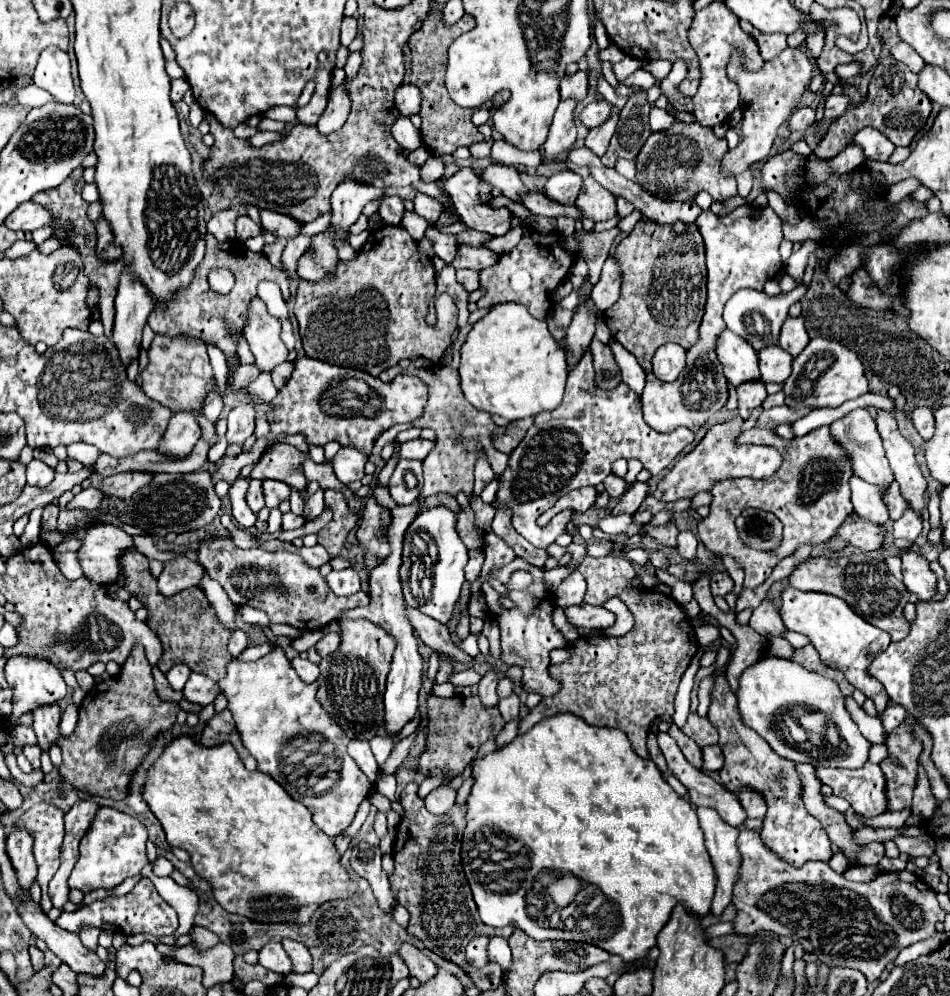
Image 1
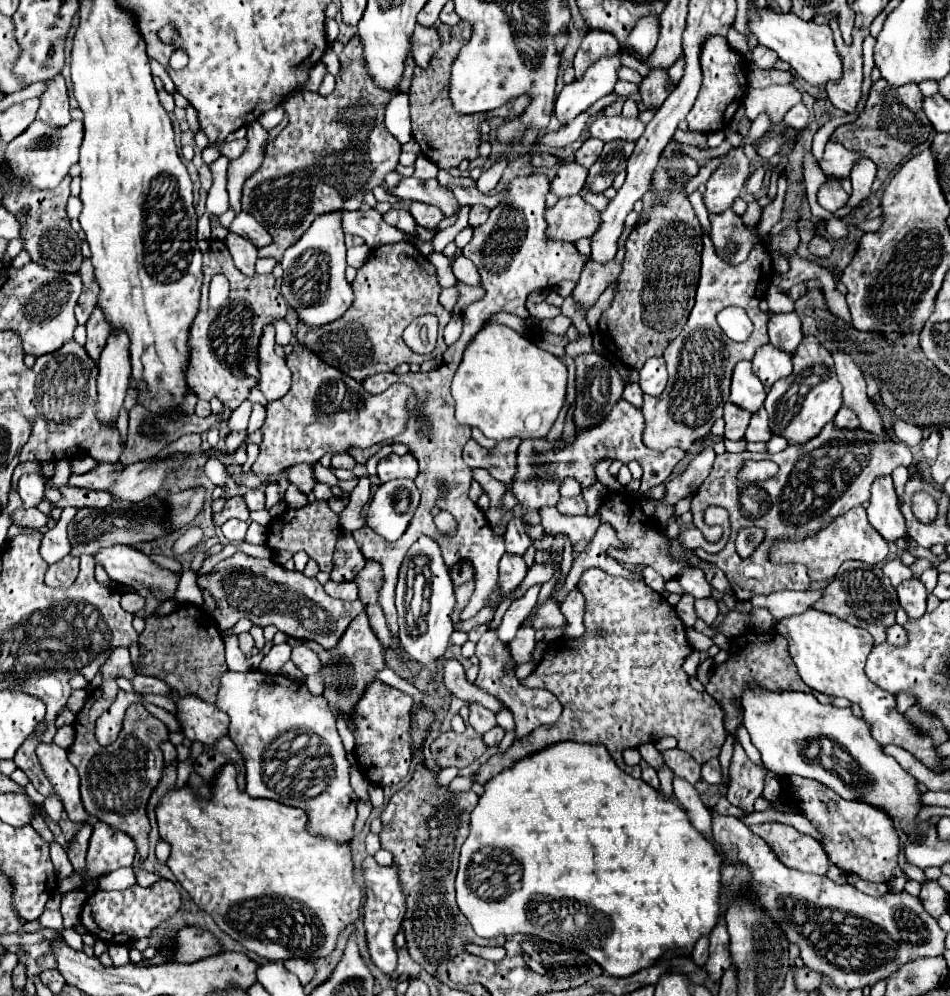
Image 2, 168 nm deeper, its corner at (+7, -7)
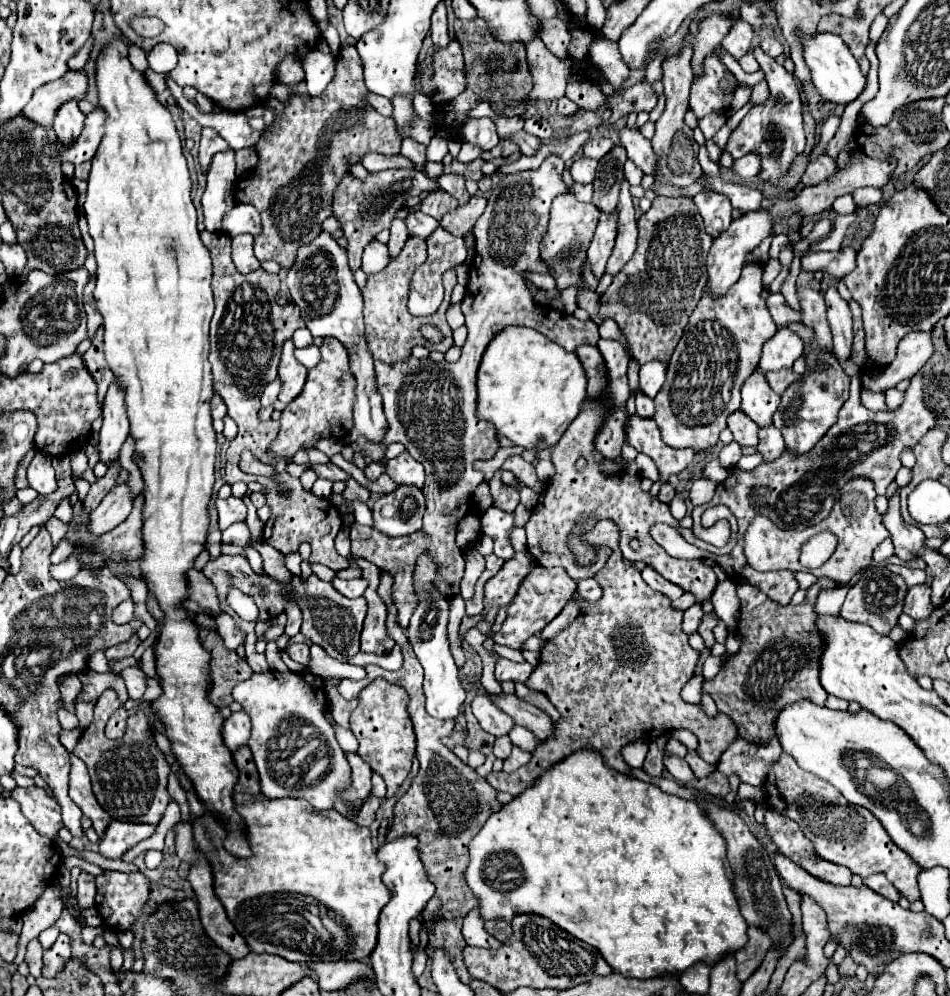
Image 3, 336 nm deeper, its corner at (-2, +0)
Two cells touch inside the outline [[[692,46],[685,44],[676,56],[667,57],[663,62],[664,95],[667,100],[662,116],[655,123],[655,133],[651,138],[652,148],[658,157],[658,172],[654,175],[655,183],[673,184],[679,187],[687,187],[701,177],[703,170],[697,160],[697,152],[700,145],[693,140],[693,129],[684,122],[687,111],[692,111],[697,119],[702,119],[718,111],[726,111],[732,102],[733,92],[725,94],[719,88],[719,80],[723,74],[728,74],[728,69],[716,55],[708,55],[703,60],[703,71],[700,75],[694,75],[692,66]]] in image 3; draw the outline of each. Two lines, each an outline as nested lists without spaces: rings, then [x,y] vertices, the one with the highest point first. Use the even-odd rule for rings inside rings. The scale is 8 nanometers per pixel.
[[[685,44],[676,56],[667,57],[663,62],[664,95],[667,100],[662,116],[655,123],[655,133],[651,138],[652,148],[658,157],[658,172],[654,175],[655,183],[673,184],[687,187],[701,177],[703,170],[697,160],[700,145],[693,140],[693,129],[684,122],[684,116],[689,109],[689,93],[693,83],[694,73],[691,66],[692,46]]]
[[[708,55],[703,60],[703,71],[694,75],[689,93],[689,109],[697,119],[702,119],[718,111],[726,111],[732,102],[733,92],[725,94],[719,88],[719,80],[728,69],[716,55]]]

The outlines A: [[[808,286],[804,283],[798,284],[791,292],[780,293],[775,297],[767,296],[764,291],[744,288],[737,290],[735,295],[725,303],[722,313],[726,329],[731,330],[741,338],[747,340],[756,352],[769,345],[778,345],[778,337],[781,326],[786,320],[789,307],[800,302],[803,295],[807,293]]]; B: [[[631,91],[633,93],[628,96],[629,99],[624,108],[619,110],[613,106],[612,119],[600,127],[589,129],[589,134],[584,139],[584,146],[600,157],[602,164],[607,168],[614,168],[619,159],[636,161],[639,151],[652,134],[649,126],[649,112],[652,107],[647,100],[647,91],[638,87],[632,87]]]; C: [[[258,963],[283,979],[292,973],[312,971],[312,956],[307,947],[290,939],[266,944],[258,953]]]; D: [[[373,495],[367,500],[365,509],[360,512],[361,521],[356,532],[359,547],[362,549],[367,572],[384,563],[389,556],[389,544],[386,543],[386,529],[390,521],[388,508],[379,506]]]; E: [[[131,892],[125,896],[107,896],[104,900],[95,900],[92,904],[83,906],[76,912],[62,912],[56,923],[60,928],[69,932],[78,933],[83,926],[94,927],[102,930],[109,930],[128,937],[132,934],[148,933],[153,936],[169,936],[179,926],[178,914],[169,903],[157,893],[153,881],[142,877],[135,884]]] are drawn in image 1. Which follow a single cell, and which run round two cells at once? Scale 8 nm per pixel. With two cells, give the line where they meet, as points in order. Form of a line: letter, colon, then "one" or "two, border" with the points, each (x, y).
A: one
B: two, border (620, 110), (608, 148), (601, 157)
C: two, border (282, 943), (281, 945), (288, 955), (294, 972)
D: one
E: one

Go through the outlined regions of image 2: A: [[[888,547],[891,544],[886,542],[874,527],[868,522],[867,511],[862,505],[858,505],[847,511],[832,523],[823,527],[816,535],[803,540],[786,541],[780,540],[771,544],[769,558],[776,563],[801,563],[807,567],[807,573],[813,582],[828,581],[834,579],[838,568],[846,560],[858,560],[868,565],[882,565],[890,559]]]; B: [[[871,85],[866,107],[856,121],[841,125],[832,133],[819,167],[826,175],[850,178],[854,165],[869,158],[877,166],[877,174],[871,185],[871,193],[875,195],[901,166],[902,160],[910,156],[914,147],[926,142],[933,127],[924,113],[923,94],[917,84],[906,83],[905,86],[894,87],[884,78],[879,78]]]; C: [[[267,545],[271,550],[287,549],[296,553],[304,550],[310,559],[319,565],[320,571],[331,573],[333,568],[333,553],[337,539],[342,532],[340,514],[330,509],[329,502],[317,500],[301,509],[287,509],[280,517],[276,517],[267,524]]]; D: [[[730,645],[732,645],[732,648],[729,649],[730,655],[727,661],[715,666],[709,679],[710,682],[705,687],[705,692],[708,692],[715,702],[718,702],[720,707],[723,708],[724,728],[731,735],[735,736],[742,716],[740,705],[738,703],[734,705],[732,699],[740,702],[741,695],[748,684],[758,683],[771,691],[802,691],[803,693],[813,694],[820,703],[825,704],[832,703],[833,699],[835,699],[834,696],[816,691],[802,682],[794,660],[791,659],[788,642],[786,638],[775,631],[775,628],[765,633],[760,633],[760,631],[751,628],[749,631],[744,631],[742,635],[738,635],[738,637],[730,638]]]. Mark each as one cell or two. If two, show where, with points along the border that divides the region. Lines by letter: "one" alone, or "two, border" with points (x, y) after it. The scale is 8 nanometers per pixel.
A: one
B: two, border (829, 142), (839, 142), (849, 149), (858, 149), (865, 157)
C: one
D: one

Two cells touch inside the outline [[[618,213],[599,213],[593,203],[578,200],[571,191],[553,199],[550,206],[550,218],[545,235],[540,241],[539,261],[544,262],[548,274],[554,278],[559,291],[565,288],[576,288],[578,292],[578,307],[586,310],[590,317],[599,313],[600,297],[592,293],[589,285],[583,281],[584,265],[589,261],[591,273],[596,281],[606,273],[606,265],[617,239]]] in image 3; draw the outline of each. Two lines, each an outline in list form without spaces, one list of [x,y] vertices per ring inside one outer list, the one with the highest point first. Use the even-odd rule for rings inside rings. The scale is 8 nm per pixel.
[[[571,191],[553,199],[550,206],[550,218],[545,235],[540,241],[539,261],[544,262],[548,274],[554,278],[559,291],[565,288],[576,288],[578,292],[578,307],[586,310],[590,317],[599,313],[600,297],[592,293],[589,285],[583,281],[584,265],[587,250],[594,238],[600,218],[599,209],[593,203],[578,200]]]
[[[600,213],[598,226],[596,227],[594,238],[587,250],[586,261],[589,261],[591,273],[596,281],[606,273],[606,265],[617,239],[617,219],[618,213]]]

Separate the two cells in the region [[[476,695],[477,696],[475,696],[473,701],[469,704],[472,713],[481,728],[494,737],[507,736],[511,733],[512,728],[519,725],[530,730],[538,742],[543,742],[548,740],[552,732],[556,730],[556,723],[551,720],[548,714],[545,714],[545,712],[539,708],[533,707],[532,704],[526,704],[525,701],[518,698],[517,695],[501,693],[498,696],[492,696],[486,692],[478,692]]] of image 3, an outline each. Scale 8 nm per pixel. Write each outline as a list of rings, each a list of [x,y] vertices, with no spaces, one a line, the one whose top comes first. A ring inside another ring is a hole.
[[[478,692],[476,695],[469,705],[481,728],[494,737],[511,733],[516,726],[513,718],[498,708],[488,693]]]
[[[501,693],[498,696],[490,695],[490,698],[498,708],[503,709],[503,712],[513,718],[515,725],[524,726],[530,730],[538,742],[548,740],[556,730],[556,723],[548,714],[533,707],[532,704],[526,704],[517,695]]]

